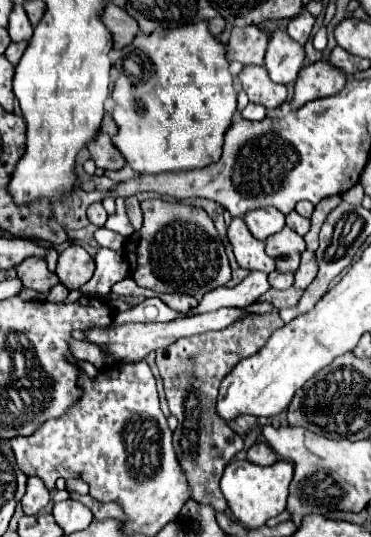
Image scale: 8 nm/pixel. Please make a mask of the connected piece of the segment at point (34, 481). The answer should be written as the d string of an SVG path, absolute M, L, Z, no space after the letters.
M36 476L28 478L28 488L26 488L26 494L22 498L24 514L36 516L38 512L42 512L46 508L48 502L50 502L50 490L44 486L44 482Z

